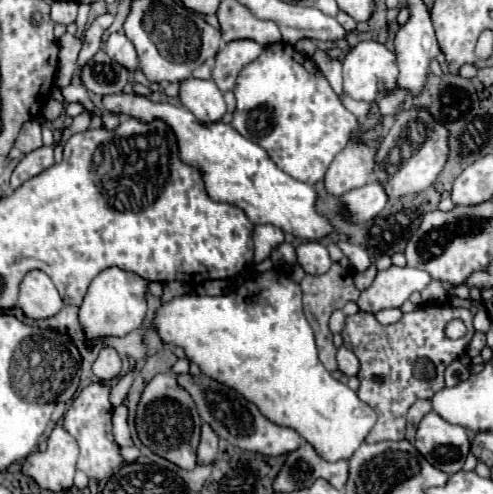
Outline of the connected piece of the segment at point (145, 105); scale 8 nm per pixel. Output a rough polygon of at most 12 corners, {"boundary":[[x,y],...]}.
{"boundary":[[135,93],[103,97],[115,115],[177,137],[213,201],[299,239],[333,227],[315,189],[283,173],[225,123]]}

